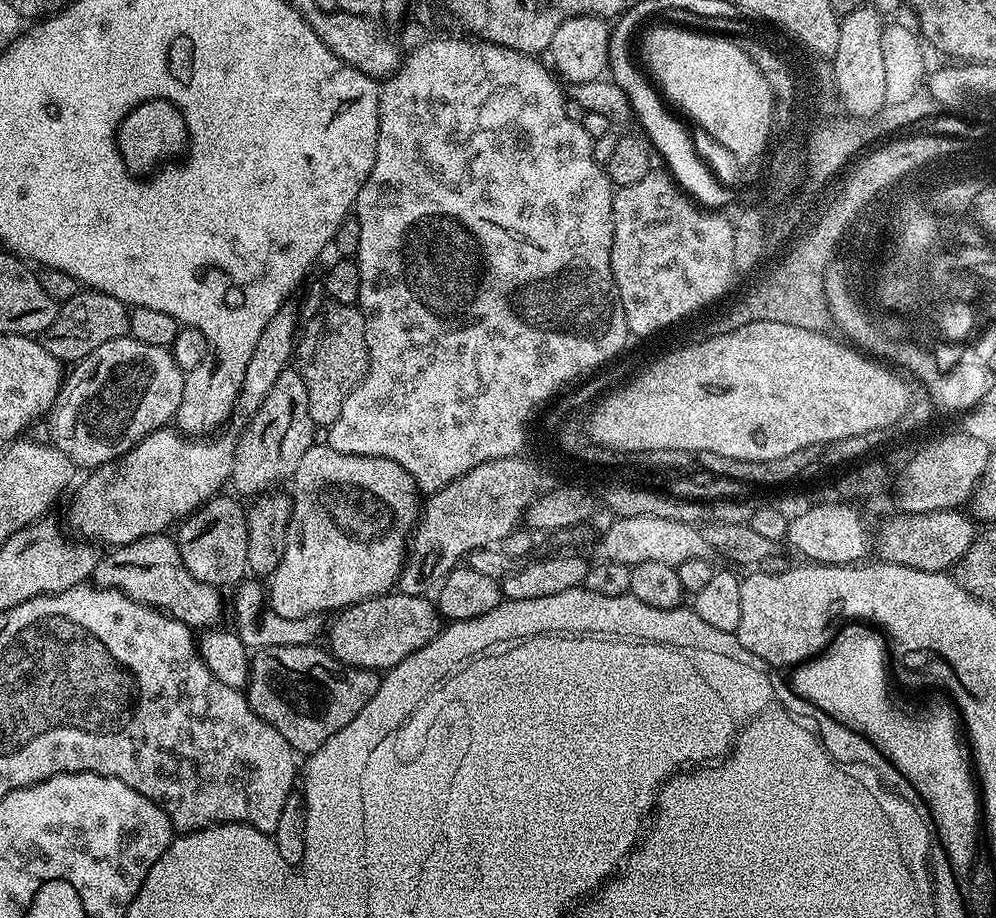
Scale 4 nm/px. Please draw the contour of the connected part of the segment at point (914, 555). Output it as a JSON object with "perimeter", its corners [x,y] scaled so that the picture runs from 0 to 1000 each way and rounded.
{"perimeter":[[[964,556],[951,558],[914,558],[904,564],[887,568],[888,576],[882,580],[882,601],[885,611],[914,617],[918,621],[947,623],[959,620],[970,599],[980,589],[982,571],[975,561]]]}

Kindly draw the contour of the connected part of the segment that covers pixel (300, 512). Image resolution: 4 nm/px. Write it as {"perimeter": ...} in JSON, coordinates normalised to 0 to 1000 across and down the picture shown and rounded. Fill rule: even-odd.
{"perimeter":[[[315,481],[311,486],[311,490],[307,490],[307,495],[303,495],[303,503],[299,503],[299,512],[292,520],[292,527],[293,563],[289,570],[289,594],[287,599],[283,599],[283,612],[279,612],[279,617],[273,622],[273,626],[268,629],[268,661],[272,662],[275,669],[283,669],[283,673],[303,673],[304,671],[316,671],[318,669],[333,669],[338,664],[348,662],[352,658],[361,657],[365,653],[389,646],[401,633],[402,623],[406,619],[408,598],[424,557],[424,540],[414,517],[395,501],[388,501],[383,497],[343,495],[332,488],[327,481]]]}

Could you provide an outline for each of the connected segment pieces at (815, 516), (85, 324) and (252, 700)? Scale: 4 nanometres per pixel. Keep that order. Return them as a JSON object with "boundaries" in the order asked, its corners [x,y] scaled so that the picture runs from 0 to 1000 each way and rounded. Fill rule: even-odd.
{"boundaries":[[[[812,548],[812,553],[808,558],[797,561],[791,568],[791,583],[789,593],[792,593],[803,606],[808,606],[808,611],[817,614],[837,614],[840,617],[858,617],[868,609],[871,600],[878,597],[878,580],[871,576],[871,571],[867,568],[867,562],[862,558],[862,552],[854,548],[845,549],[820,549]]],[[[80,316],[68,328],[59,332],[54,351],[46,361],[39,363],[40,376],[46,386],[52,386],[61,394],[79,394],[90,387],[102,373],[114,373],[114,368],[129,365],[130,332],[123,331],[110,320]]],[[[317,702],[271,704],[270,706],[256,707],[251,715],[251,731],[249,733],[247,757],[249,768],[252,771],[263,772],[266,781],[277,782],[273,780],[277,780],[281,776],[280,749],[284,741],[289,749],[293,749],[297,745],[302,760],[305,761],[297,767],[298,778],[301,780],[306,779],[298,789],[284,789],[283,786],[277,789],[279,800],[283,800],[283,804],[287,804],[287,808],[291,808],[294,819],[298,821],[312,821],[319,818],[331,803],[339,800],[339,795],[343,795],[343,791],[347,791],[347,786],[354,784],[359,778],[359,773],[363,773],[363,769],[367,769],[367,765],[371,765],[371,760],[376,760],[376,752],[380,752],[382,746],[382,736],[377,731],[365,728],[353,728],[351,724],[344,723],[337,715],[334,715],[328,705],[321,705]]]]}

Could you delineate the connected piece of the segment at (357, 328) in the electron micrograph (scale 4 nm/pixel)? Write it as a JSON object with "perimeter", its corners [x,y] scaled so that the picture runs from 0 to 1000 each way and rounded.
{"perimeter":[[[332,329],[326,330],[325,334],[320,340],[316,340],[314,344],[308,350],[309,354],[304,354],[303,361],[299,366],[299,374],[295,380],[295,400],[301,406],[303,416],[309,426],[309,446],[311,447],[311,455],[314,463],[331,464],[339,455],[339,451],[343,451],[343,438],[347,438],[347,434],[354,427],[355,424],[364,414],[366,407],[369,405],[369,378],[367,377],[367,351],[365,350],[365,342],[361,339],[357,331],[334,331]]]}

